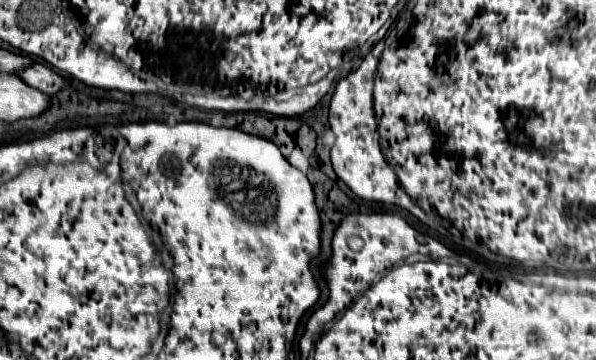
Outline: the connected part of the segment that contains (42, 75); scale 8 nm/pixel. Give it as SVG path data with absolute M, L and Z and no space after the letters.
M32 63L30 67L22 69L22 71L16 71L18 77L24 79L26 85L30 87L38 87L38 91L46 93L46 95L56 95L58 89L64 87L66 79L58 77L48 65L42 65L42 63Z

